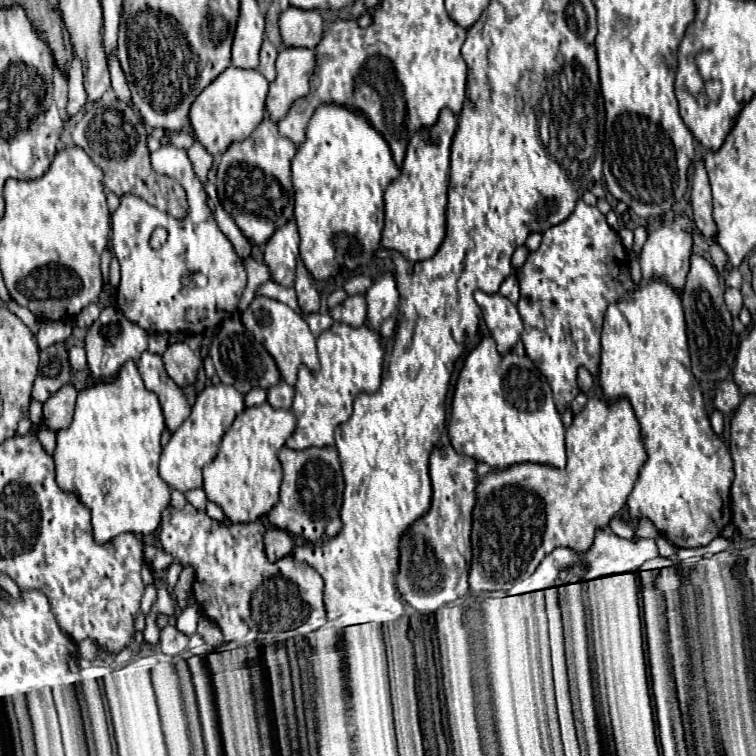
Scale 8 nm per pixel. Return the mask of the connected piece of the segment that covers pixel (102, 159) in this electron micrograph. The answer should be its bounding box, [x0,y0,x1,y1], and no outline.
[72,92,188,218]

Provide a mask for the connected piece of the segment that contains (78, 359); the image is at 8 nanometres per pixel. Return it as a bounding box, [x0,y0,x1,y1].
[70,346,88,372]

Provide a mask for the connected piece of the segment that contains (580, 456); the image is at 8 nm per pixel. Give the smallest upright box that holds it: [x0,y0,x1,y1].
[470,398,646,592]

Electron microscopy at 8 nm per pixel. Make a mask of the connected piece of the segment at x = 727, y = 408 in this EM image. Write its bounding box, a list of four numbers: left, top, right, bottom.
[714,380,742,414]

